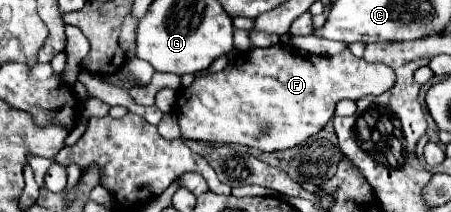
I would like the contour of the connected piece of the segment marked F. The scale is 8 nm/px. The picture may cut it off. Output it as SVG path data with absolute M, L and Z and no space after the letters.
M274 44L270 48L254 48L240 56L236 56L222 72L214 72L202 78L196 78L188 88L178 90L178 100L174 106L174 114L178 116L178 124L182 136L188 140L200 142L218 142L218 144L242 144L250 148L258 148L262 152L286 150L302 144L312 134L320 132L334 116L336 104L340 100L360 100L364 96L378 96L394 86L396 74L386 64L370 64L362 58L352 56L350 50L344 50L336 56L318 56L318 54L302 54L292 50L288 44Z

